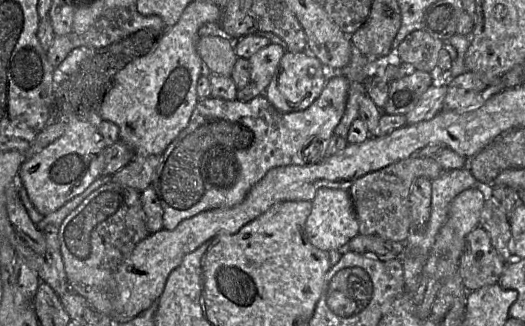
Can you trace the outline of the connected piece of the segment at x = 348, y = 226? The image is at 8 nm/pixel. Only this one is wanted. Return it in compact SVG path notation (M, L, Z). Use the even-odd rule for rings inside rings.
M322 187L312 201L305 226L310 243L322 251L336 251L359 235L359 223L348 190Z

